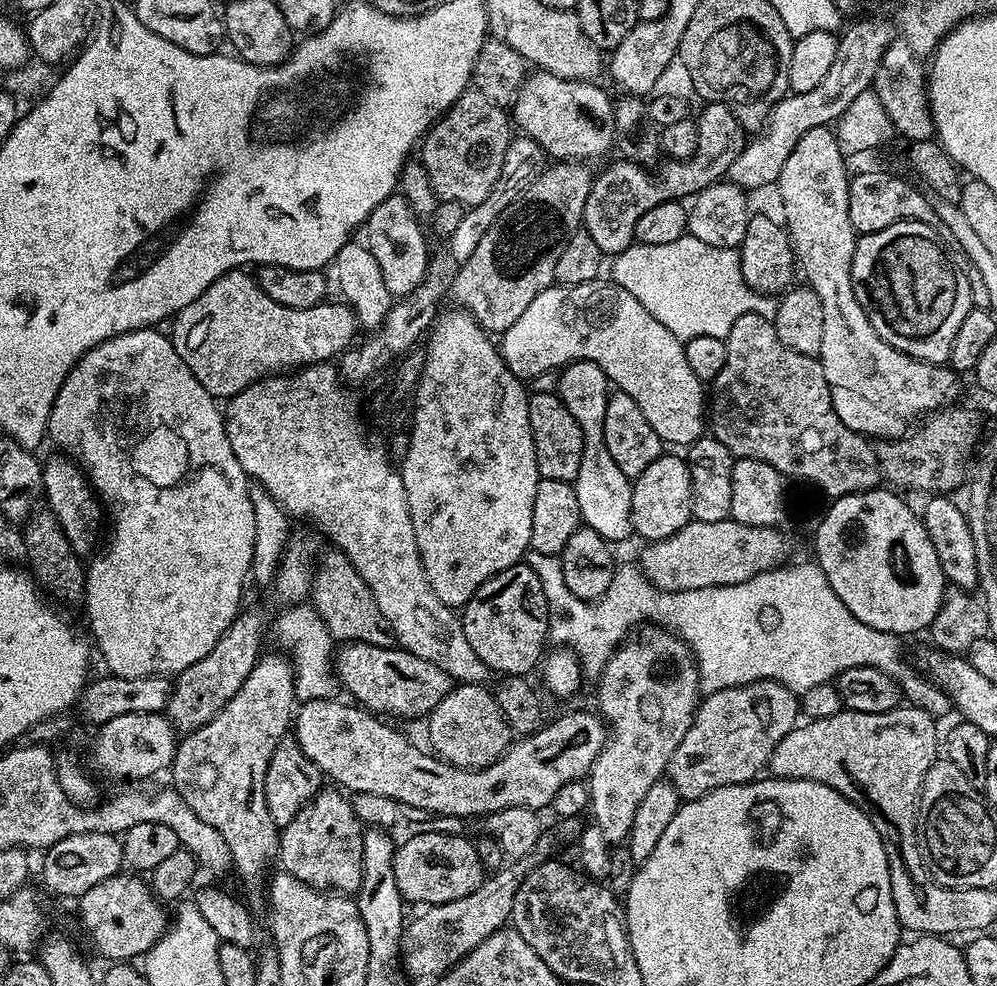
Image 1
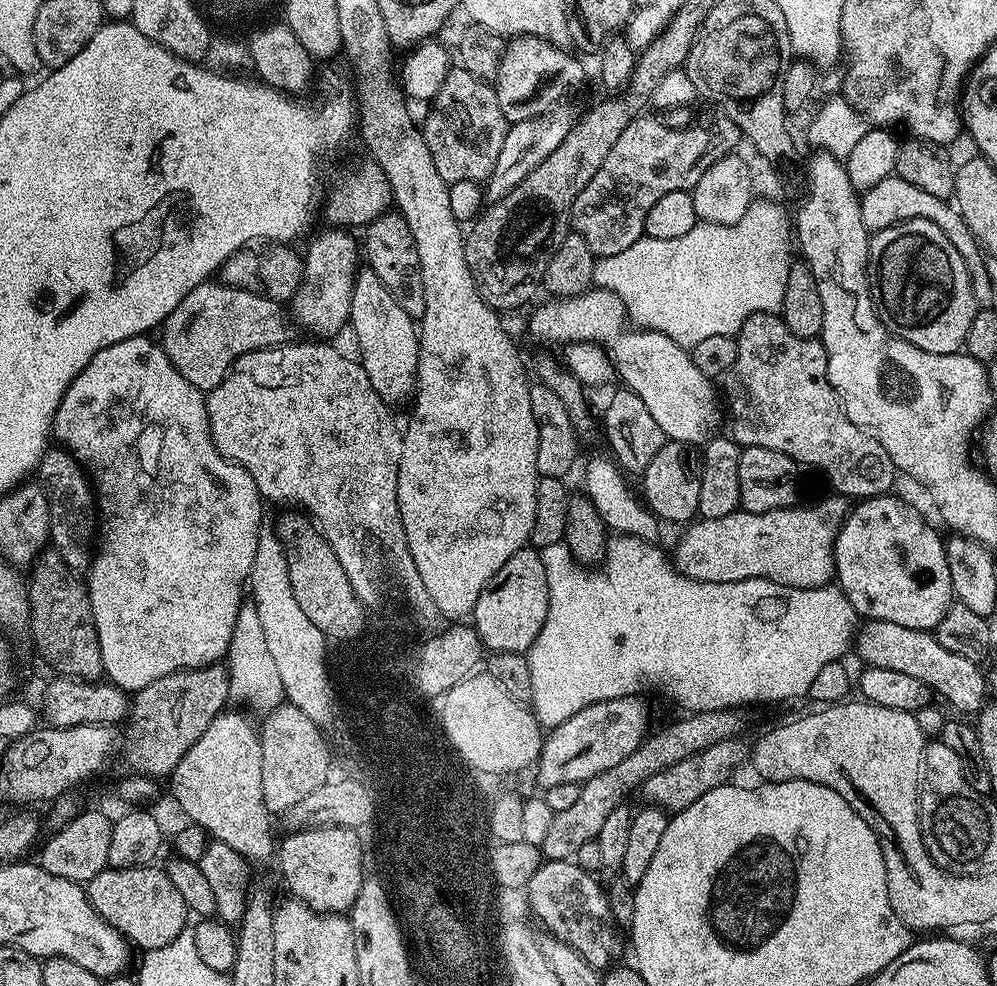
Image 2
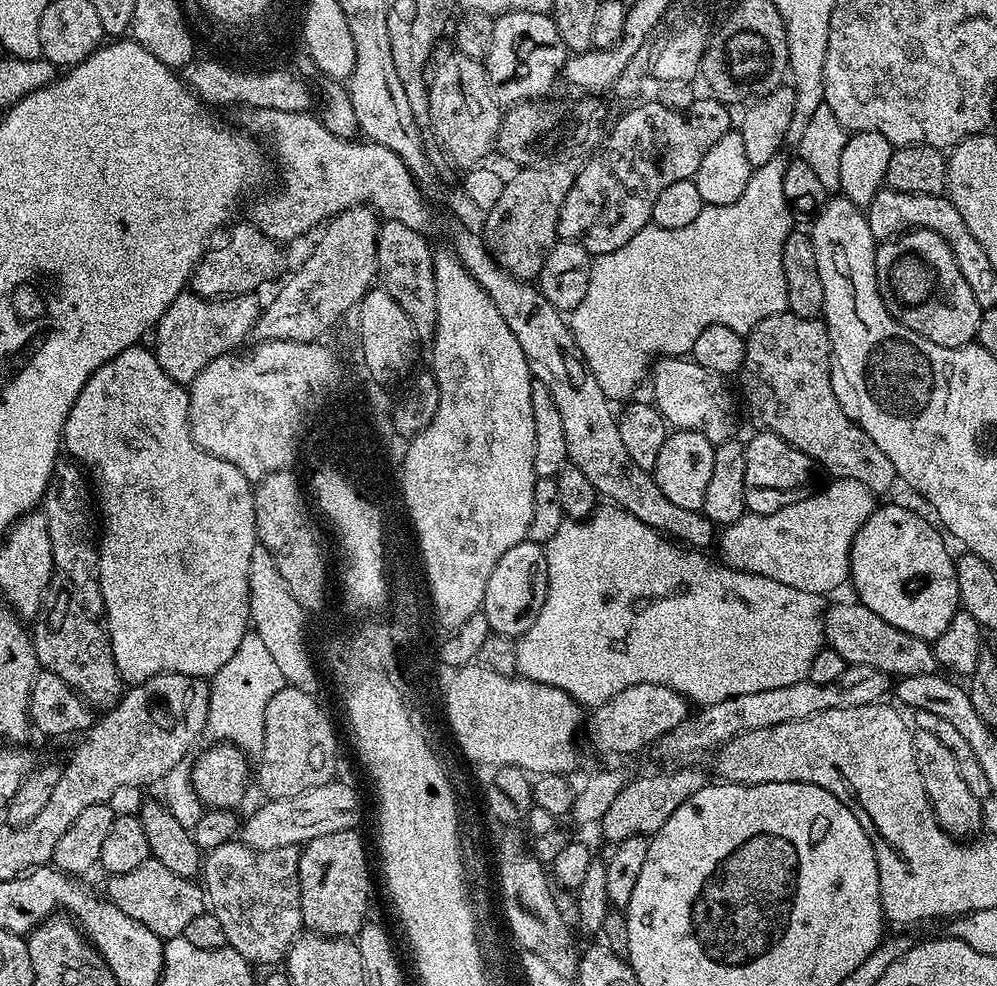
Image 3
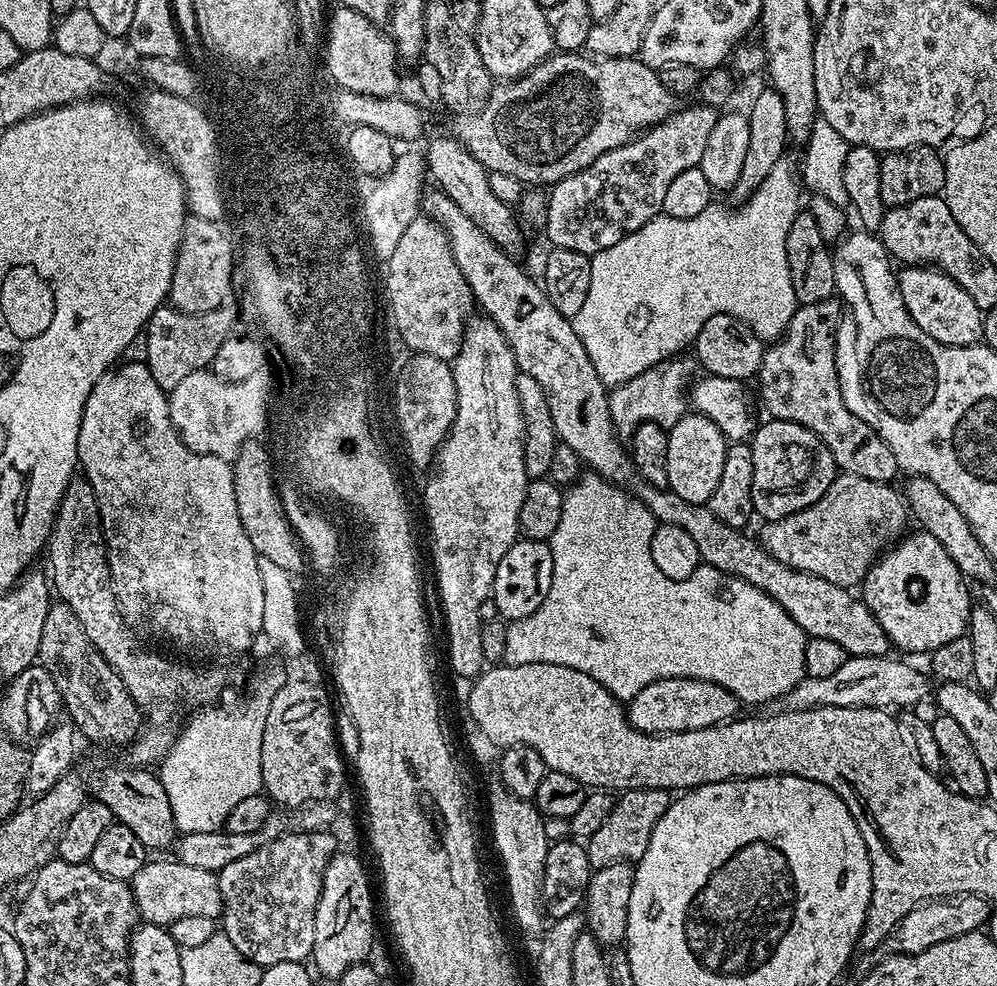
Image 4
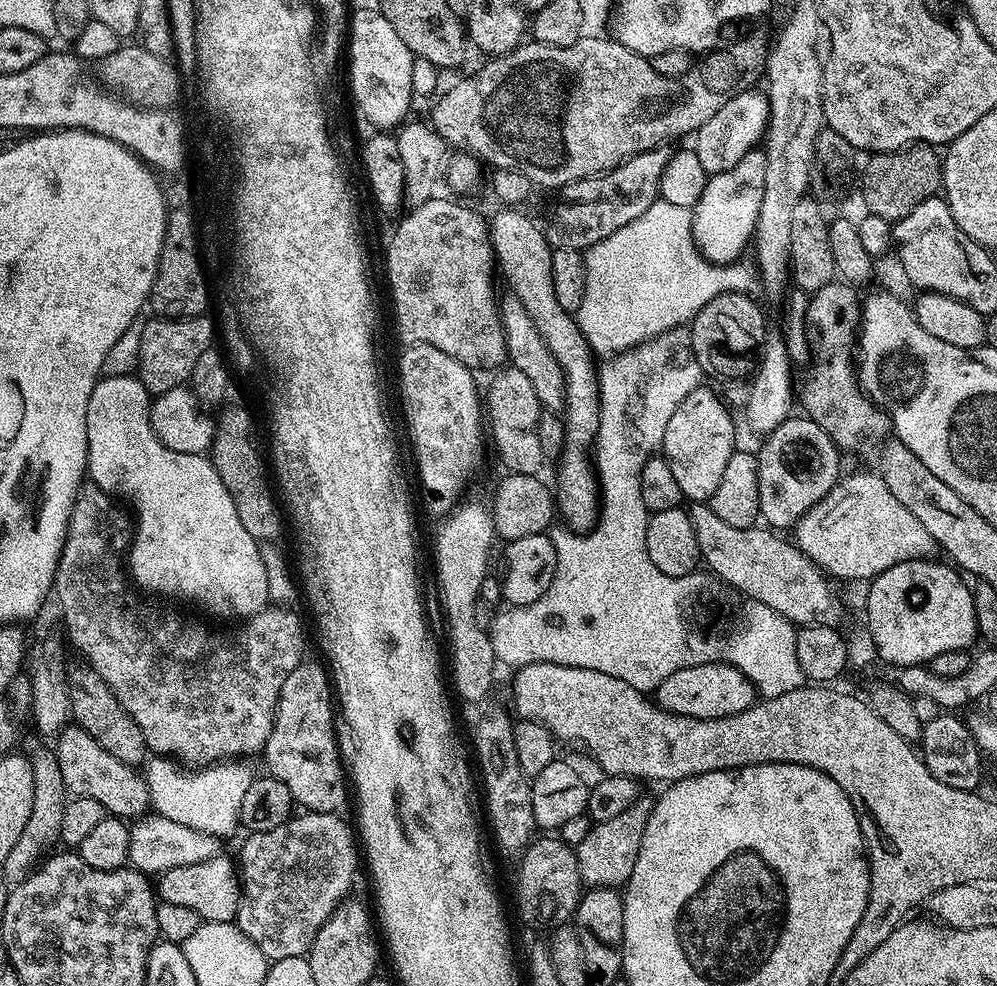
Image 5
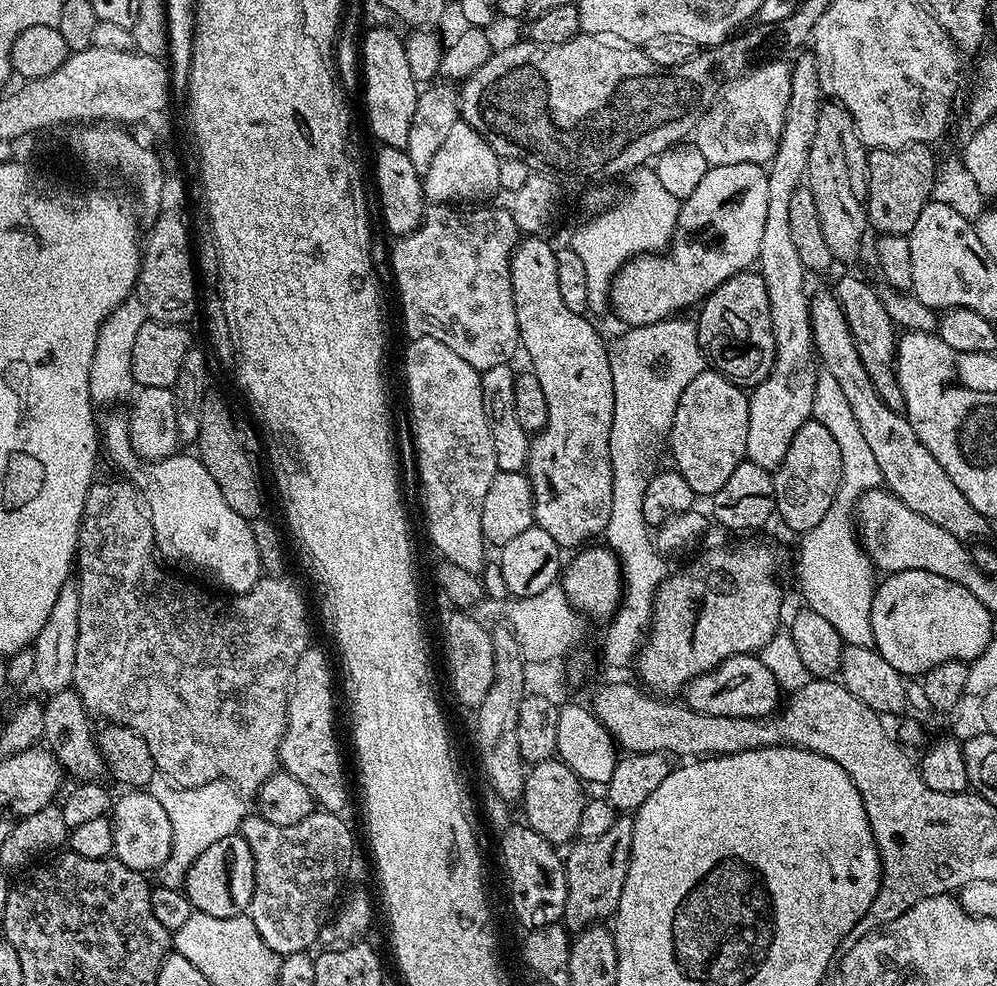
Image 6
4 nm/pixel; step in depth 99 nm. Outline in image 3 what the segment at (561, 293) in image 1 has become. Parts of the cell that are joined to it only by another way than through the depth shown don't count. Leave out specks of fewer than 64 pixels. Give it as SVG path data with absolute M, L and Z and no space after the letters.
M661 357L652 368L653 401L671 427L702 433L718 445L735 435L736 408L721 373L710 371L697 362L681 357Z

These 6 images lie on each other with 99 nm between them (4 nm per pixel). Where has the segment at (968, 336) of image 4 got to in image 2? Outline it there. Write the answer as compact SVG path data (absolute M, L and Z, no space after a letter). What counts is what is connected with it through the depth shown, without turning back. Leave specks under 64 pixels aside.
M922 218L907 220L905 224L895 224L875 233L868 242L868 296L872 299L878 318L888 332L898 338L926 350L930 354L954 354L964 347L966 330L974 322L978 310L970 274L962 254L954 250L954 245L934 222Z

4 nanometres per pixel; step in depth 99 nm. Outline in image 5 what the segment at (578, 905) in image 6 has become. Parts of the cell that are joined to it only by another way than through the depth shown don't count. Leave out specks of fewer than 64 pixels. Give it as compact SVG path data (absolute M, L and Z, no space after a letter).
M641 798L626 806L622 814L617 814L614 818L606 818L600 824L593 824L592 829L582 838L580 844L575 845L574 851L578 870L580 871L581 885L588 888L615 888L627 885L630 874L634 874L634 862L638 862L638 850L642 850L642 834L646 834L646 822L650 822L653 801Z

